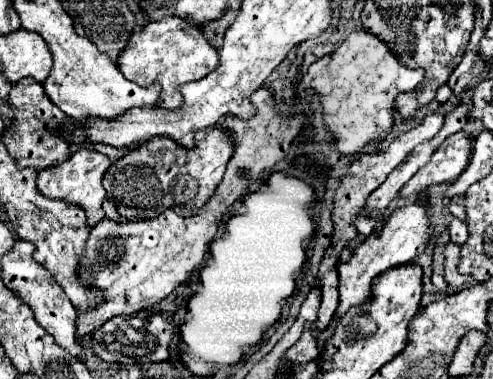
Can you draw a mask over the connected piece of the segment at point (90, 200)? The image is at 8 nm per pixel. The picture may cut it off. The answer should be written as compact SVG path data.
M80 147L74 155L70 155L70 159L66 159L58 167L40 171L36 185L38 185L40 193L46 197L60 199L60 201L66 201L66 203L72 203L72 205L84 209L88 225L94 227L96 223L100 223L104 219L102 201L106 197L106 191L102 187L102 177L108 167L110 167L110 159L106 155L102 155L90 147Z

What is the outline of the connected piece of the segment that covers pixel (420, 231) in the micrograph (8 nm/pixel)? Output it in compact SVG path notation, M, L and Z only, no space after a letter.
M418 199L416 203L412 205L406 205L398 211L394 211L390 215L390 219L384 223L384 229L382 231L376 231L372 233L366 241L362 241L352 259L348 263L338 263L338 273L340 273L340 305L338 305L338 311L336 311L336 317L334 321L328 325L326 331L316 331L318 339L320 339L320 345L324 345L332 331L336 329L340 317L352 307L352 305L360 305L364 303L368 297L370 297L370 285L372 285L372 279L378 277L380 273L392 269L392 267L398 267L398 265L404 265L408 263L410 259L414 259L416 255L420 255L424 249L426 249L426 243L430 241L432 237L432 227L430 227L430 221L428 221L428 205L422 205L424 201Z

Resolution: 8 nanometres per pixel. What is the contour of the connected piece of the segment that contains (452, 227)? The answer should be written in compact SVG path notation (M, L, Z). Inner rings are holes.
M452 219L450 225L448 225L448 233L450 233L450 239L458 245L462 245L466 239L468 239L468 229L466 229L466 223L464 221L458 221L458 219Z

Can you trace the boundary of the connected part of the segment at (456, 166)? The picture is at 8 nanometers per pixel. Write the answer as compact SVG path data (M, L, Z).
M460 131L450 135L432 155L430 163L418 169L418 173L402 187L400 195L406 197L408 193L420 193L428 189L432 183L454 181L468 165L472 155L472 139L468 133Z

